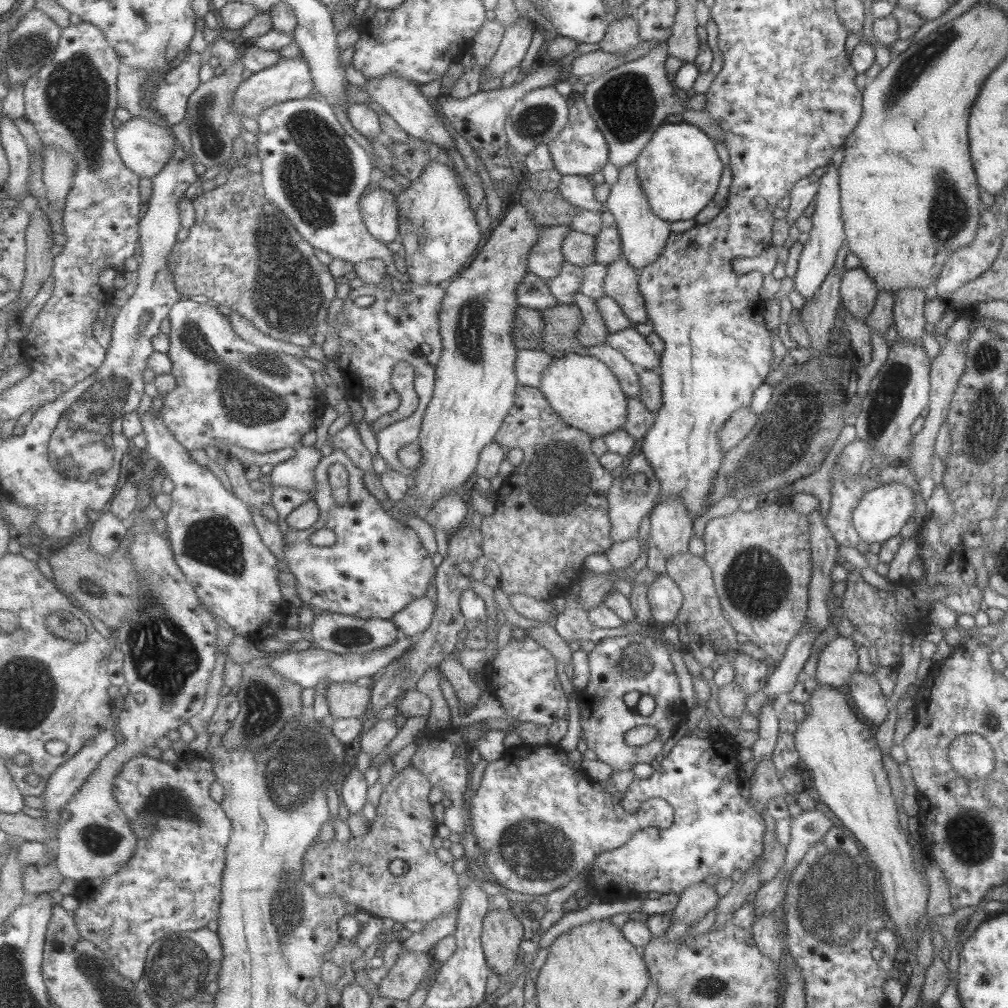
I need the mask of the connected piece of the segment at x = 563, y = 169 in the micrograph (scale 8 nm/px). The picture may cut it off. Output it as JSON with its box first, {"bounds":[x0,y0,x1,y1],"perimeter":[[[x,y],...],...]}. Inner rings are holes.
{"bounds":[548,91,607,177],"perimeter":[[[573,91],[568,96],[569,122],[559,133],[559,136],[548,145],[556,166],[562,175],[579,175],[585,177],[587,174],[595,174],[603,168],[607,162],[607,145],[604,133],[597,128],[582,94]]]}

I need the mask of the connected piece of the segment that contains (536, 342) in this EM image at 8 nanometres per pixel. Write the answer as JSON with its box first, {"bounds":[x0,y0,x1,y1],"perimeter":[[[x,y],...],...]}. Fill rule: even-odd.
{"bounds":[513,306,546,350],"perimeter":[[[526,306],[518,308],[514,325],[513,340],[516,341],[519,350],[541,349],[546,322],[540,310]]]}

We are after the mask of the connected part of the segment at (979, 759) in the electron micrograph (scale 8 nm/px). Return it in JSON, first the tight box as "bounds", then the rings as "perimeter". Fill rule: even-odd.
{"bounds":[947,734,993,780],"perimeter":[[[979,734],[957,736],[947,756],[956,774],[969,780],[984,777],[993,768],[993,750]]]}

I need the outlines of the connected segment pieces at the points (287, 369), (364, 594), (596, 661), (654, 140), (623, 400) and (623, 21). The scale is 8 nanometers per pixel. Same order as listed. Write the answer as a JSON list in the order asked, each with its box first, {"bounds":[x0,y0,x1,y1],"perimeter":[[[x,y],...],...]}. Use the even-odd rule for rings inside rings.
[{"bounds":[160,300,321,454],"perimeter":[[[189,300],[176,302],[169,318],[172,320],[172,332],[169,335],[171,350],[168,354],[172,359],[172,373],[176,376],[178,385],[164,396],[160,414],[173,436],[185,448],[191,451],[216,446],[221,450],[226,448],[220,443],[224,440],[265,454],[288,446],[298,447],[301,436],[314,430],[317,418],[321,416],[319,400],[315,394],[317,384],[313,370],[299,358],[285,352],[258,348],[243,340],[235,332],[230,315],[225,316],[217,307],[206,303]]]},{"bounds":[271,448,438,619],"perimeter":[[[333,448],[333,452],[324,456],[316,468],[315,484],[317,487],[311,491],[299,491],[293,488],[274,486],[274,494],[271,504],[278,511],[279,525],[285,534],[286,560],[289,571],[297,578],[301,600],[307,602],[309,607],[316,606],[323,611],[331,611],[344,615],[358,616],[364,619],[392,618],[404,611],[416,598],[425,596],[429,590],[429,584],[436,580],[438,566],[436,555],[431,555],[421,544],[421,538],[415,530],[406,527],[395,520],[389,512],[387,505],[373,495],[365,484],[366,472],[359,468],[342,448]],[[341,463],[346,466],[350,475],[350,499],[340,505],[333,495],[332,485],[329,482],[330,468],[332,464]],[[307,500],[314,500],[318,504],[319,516],[316,522],[307,530],[296,530],[289,526],[287,518],[289,514],[305,504]],[[329,528],[335,532],[336,542],[331,547],[317,547],[309,543],[309,536],[315,530]]]},{"bounds":[576,633,688,772],"perimeter":[[[636,633],[600,638],[588,654],[588,668],[589,681],[576,693],[581,706],[580,735],[587,749],[595,753],[597,761],[609,765],[613,772],[629,771],[637,763],[649,765],[659,759],[663,745],[673,735],[675,726],[683,724],[688,714],[665,645]],[[643,725],[655,728],[655,740],[647,742],[646,748],[627,746],[625,733]]]},{"bounds":[635,122,723,223],"perimeter":[[[688,122],[668,123],[657,127],[647,144],[641,149],[635,160],[639,184],[645,194],[649,208],[657,218],[668,223],[693,219],[712,200],[717,190],[717,182],[721,178],[723,164],[715,153],[713,139],[709,138],[697,126]]]},{"bounds":[540,354,628,438],"perimeter":[[[564,354],[557,356],[545,372],[540,388],[552,407],[573,428],[581,429],[593,438],[602,438],[623,428],[628,418],[628,396],[623,394],[615,375],[594,356]]]},{"bounds":[598,16,640,54],"perimeter":[[[625,16],[619,20],[610,20],[604,38],[598,42],[602,51],[617,54],[629,52],[640,43],[637,34],[638,24],[632,16]]]}]

